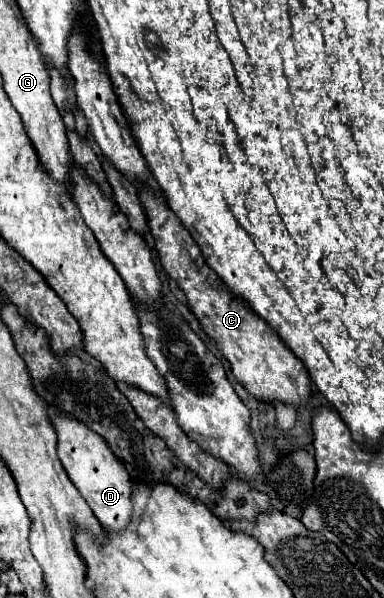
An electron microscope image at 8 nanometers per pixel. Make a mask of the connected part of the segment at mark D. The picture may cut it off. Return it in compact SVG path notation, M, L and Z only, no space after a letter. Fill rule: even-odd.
M50 408L50 420L54 420L52 426L58 432L58 458L62 460L62 466L68 472L68 478L74 482L82 498L92 508L98 522L108 532L126 530L132 518L132 482L122 462L114 458L104 438L94 434L84 424L78 424L76 420L68 416L62 416L60 412L56 412L56 408Z

